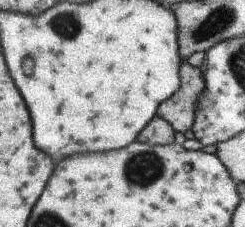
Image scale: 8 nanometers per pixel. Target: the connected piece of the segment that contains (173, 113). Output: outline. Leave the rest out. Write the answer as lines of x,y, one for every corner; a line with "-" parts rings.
186,61
179,66
180,86
156,109
156,116
170,124
174,132
184,134
191,130
194,122
194,108
198,96
204,90
204,78
198,67
193,67

